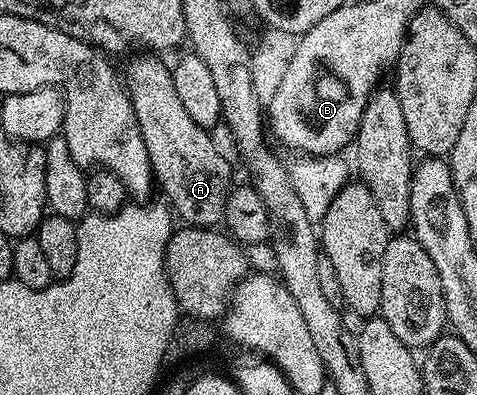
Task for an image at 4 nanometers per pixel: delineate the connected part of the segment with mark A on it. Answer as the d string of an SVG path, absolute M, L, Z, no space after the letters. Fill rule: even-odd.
M138 53L130 63L130 81L128 92L132 109L135 110L136 121L139 122L140 133L143 135L144 146L151 159L151 169L157 186L167 195L173 214L183 224L191 227L214 229L223 222L226 213L226 196L231 190L230 163L222 156L220 148L214 144L214 139L207 128L196 125L192 117L184 110L180 96L176 93L176 85L172 85L171 68L161 63L159 56L154 53Z

